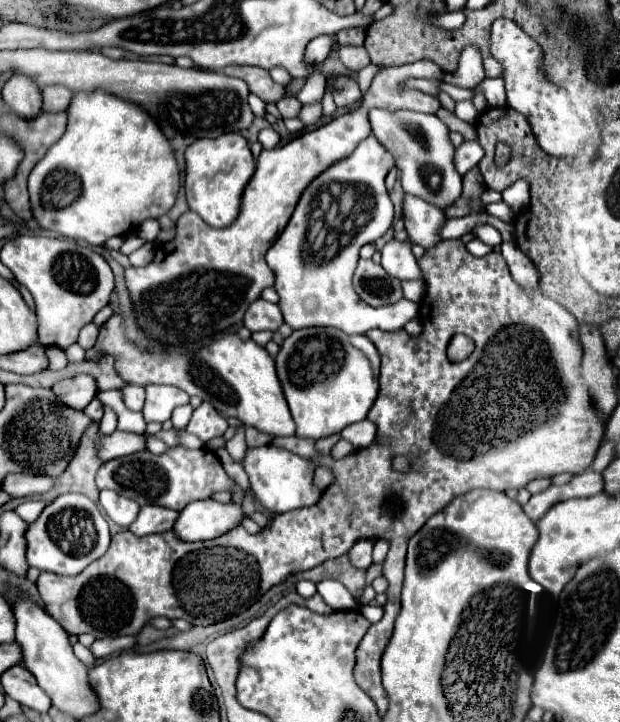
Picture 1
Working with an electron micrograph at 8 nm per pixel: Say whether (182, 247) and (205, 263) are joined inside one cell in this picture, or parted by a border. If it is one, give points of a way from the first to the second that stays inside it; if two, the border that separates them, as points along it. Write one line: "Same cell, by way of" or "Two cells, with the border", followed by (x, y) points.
Same cell, by way of (191, 258)

